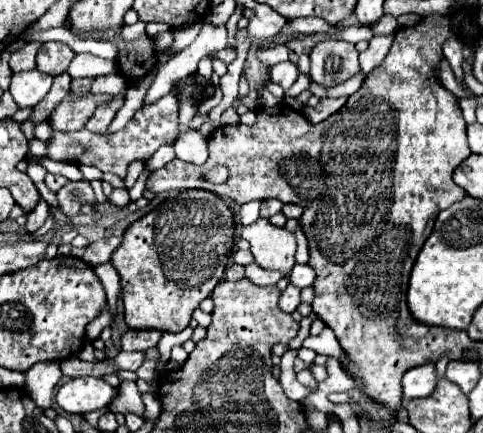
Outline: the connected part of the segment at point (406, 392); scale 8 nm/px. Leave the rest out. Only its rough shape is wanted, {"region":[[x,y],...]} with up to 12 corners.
{"region":[[435,365],[403,375],[405,399],[429,397],[437,383]]}

